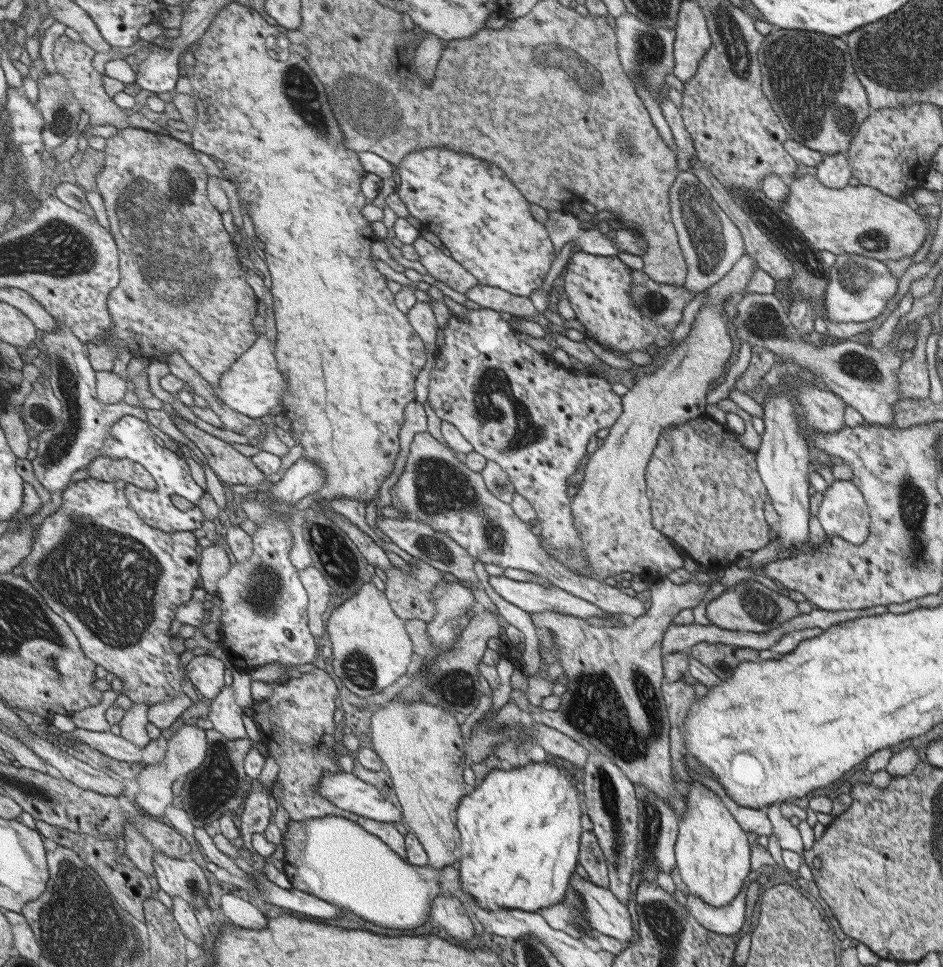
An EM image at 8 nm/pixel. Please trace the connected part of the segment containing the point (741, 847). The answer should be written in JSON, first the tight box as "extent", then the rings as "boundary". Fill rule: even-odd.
{"extent":[673,782,749,908],"boundary":[[[700,782],[686,784],[685,790],[685,813],[679,818],[673,846],[677,874],[688,895],[693,894],[715,908],[725,906],[739,893],[741,882],[749,872],[749,846],[745,832],[720,798]]]}

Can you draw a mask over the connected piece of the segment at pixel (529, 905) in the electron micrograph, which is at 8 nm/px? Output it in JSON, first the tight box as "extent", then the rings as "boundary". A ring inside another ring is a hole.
{"extent":[453,760,581,912],"boundary":[[[549,760],[548,762],[531,762],[522,767],[513,767],[509,770],[491,769],[483,778],[483,781],[471,791],[470,794],[459,799],[459,804],[453,812],[454,827],[458,831],[457,847],[459,849],[459,886],[463,894],[469,894],[481,908],[485,910],[495,910],[495,908],[519,909],[525,912],[533,912],[539,908],[545,908],[557,904],[563,898],[567,880],[575,868],[577,862],[577,840],[581,835],[579,828],[579,804],[575,800],[575,791],[573,788],[573,774],[565,769],[559,769]]]}

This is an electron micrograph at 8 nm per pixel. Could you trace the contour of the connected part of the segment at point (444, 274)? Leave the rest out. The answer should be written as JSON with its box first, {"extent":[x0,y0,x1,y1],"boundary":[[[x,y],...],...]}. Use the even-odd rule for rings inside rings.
{"extent":[412,235,477,293],"boundary":[[[420,235],[412,242],[412,246],[418,254],[418,261],[425,267],[426,273],[435,280],[461,293],[477,286],[477,279],[453,260],[446,251],[431,245]]]}

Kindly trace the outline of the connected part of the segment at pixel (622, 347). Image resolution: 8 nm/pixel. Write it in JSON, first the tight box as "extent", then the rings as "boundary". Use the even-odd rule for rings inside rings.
{"extent":[563,252,659,356],"boundary":[[[574,252],[564,267],[563,290],[569,306],[595,342],[607,346],[617,356],[632,350],[648,352],[659,331],[655,322],[647,317],[637,303],[631,302],[629,289],[633,271],[616,256],[595,256],[586,252]]]}

